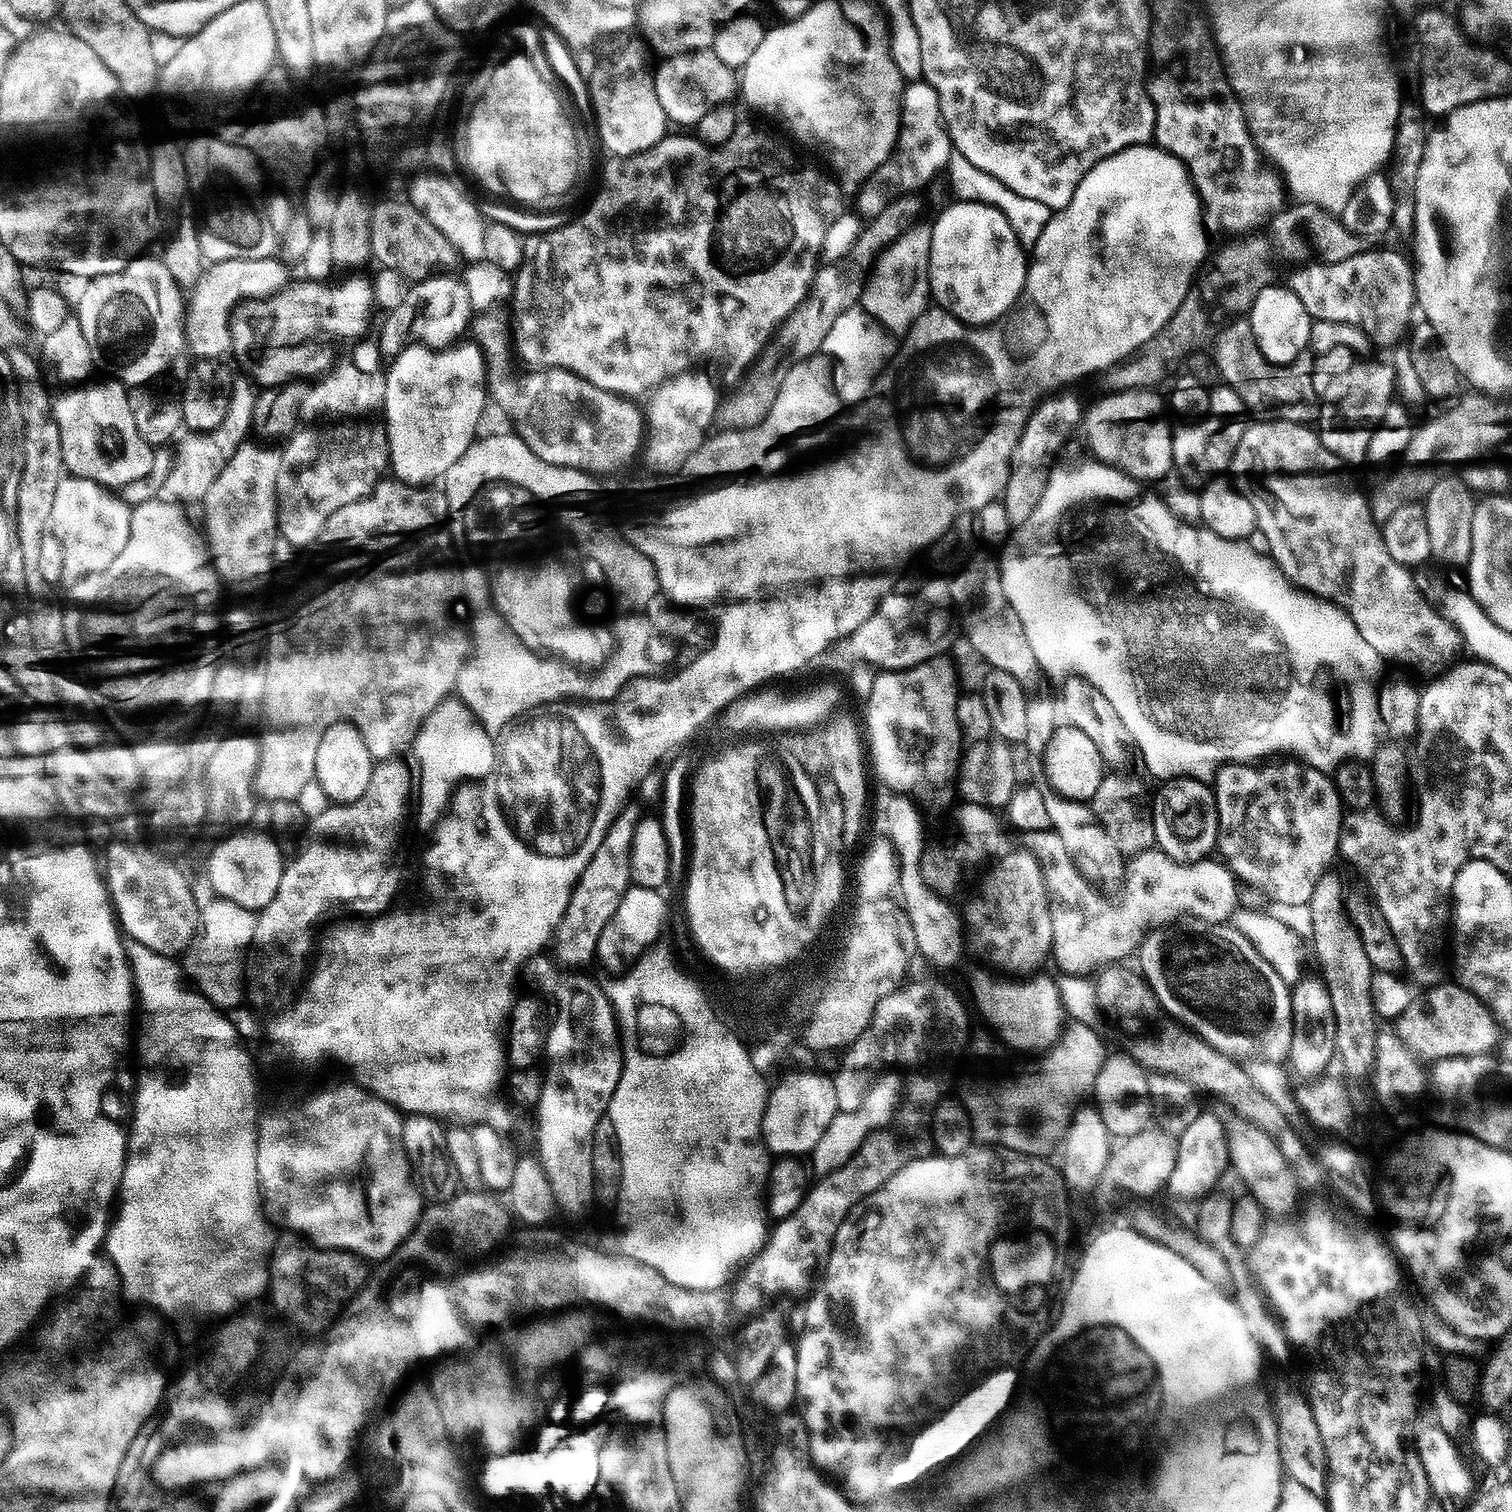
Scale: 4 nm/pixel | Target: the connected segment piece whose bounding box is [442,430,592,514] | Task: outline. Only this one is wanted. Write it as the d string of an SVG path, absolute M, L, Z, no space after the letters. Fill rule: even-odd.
M505 430L501 436L488 436L485 440L477 439L442 477L442 491L448 500L448 511L452 514L463 513L467 507L464 500L468 501L468 492L472 492L472 488L482 488L494 483L492 476L508 476L506 483L524 487L529 497L537 501L543 497L555 497L557 494L562 496L567 491L585 492L590 487L592 478L589 473L573 468L569 472L560 472L562 466L548 468L549 465L550 462L542 462L542 458L538 458L530 450L530 446L526 446L526 442L522 442L522 438L511 431ZM516 460L528 460L528 468L516 468Z

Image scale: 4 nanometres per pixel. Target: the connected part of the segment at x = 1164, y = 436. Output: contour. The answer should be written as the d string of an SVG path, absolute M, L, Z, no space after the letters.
M1131 388L1129 392L1118 392L1109 395L1108 400L1101 404L1089 407L1085 411L1082 421L1082 433L1088 439L1088 448L1091 455L1099 460L1101 464L1113 464L1115 468L1120 468L1134 479L1147 482L1147 480L1163 481L1168 471L1172 472L1174 465L1174 446L1172 445L1173 425L1168 425L1168 420L1164 417L1163 408L1166 404L1160 401L1159 391L1151 388Z

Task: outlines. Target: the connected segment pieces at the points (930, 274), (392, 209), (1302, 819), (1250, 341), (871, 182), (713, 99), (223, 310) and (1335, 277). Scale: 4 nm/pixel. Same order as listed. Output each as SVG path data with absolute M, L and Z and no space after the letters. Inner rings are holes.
M956 200L952 202L949 208L944 208L940 212L940 217L936 221L931 221L932 237L930 238L929 264L927 270L927 287L934 301L935 307L944 309L954 318L958 318L964 324L973 326L992 326L997 322L1003 321L1019 305L1024 294L1024 283L1026 282L1026 274L1030 263L1026 250L1018 242L1018 234L1014 232L1014 226L1010 224L1006 214L1002 209L997 208L995 204L983 204L982 202Z
M407 199L400 200L380 200L372 204L372 213L370 214L370 250L371 259L377 260L384 268L389 268L392 272L397 272L400 276L405 276L408 282L425 280L431 276L451 273L456 270L459 264L462 264L460 252L444 237L424 215L418 211Z
M1272 762L1269 763L1267 766L1257 766L1256 764L1224 764L1222 767L1220 767L1220 771L1217 772L1214 777L1216 809L1218 810L1218 838L1216 839L1216 847L1218 849L1219 855L1226 861L1228 869L1230 869L1230 871L1233 872L1234 875L1236 875L1239 881L1242 881L1245 885L1251 886L1253 889L1259 889L1260 892L1263 893L1263 895L1267 897L1268 900L1277 900L1277 902L1280 904L1289 904L1290 907L1296 908L1299 906L1299 904L1300 907L1307 905L1308 900L1314 894L1314 886L1318 886L1318 878L1322 878L1322 874L1326 871L1329 871L1329 868L1333 865L1331 864L1332 859L1337 859L1340 850L1340 821L1342 819L1342 805L1340 802L1340 795L1338 794L1338 790L1336 789L1336 781L1331 775L1329 775L1329 773L1318 770L1317 768L1311 768L1309 764L1305 764L1303 762L1288 762L1292 764L1276 763L1280 762Z
M1244 318L1233 319L1217 331L1215 348L1215 371L1224 379L1221 381L1232 388L1234 394L1238 394L1238 398L1242 398L1245 409L1253 417L1306 425L1311 425L1317 419L1318 401L1312 377L1314 360L1311 355L1300 356L1293 364L1270 362L1262 354L1262 350L1258 350L1258 342L1254 338L1252 328Z
M922 78L911 81L902 94L900 137L896 140L896 148L888 156L888 161L878 166L876 173L860 185L855 193L855 211L861 217L871 218L882 214L882 210L886 210L886 206L897 196L917 193L920 190L918 188L924 187L939 172L943 173L947 169L953 151L934 86Z
M707 48L697 52L679 52L673 56L663 57L654 68L654 90L662 110L666 110L673 125L688 124L694 126L706 110L719 104L735 101L738 96L737 69L726 66L718 59L714 51Z
M275 255L266 258L230 258L229 260L217 260L209 263L201 272L195 284L191 285L189 294L186 296L184 309L184 343L187 351L193 352L193 357L202 360L220 360L229 355L232 347L232 335L230 334L230 322L232 310L238 304L248 300L263 300L265 296L273 296L282 291L285 284L289 283L289 267Z
M1384 248L1381 252L1360 252L1354 258L1346 258L1346 262L1312 263L1297 267L1300 269L1286 284L1298 294L1313 320L1344 322L1361 328L1375 347L1377 344L1385 350L1405 339L1416 304L1416 278L1409 257L1407 260L1402 253Z

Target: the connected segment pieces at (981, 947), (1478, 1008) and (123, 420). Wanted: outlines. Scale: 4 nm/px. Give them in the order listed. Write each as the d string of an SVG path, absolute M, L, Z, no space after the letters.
M1019 851L1004 852L996 860L1001 859L985 874L968 909L963 909L962 919L971 951L973 948L976 952L985 952L998 967L1008 971L1005 973L1032 974L1044 959L1049 959L1054 926L1044 868L1033 852Z
M1441 982L1413 995L1406 1010L1394 1021L1394 1031L1417 1056L1440 1059L1443 1056L1461 1056L1473 1052L1492 1052L1500 1040L1502 1025L1483 1002L1458 982Z
M100 378L97 384L93 382L84 382L79 386L69 387L64 390L60 397L55 397L54 403L51 405L52 417L56 420L58 426L58 433L61 434L61 458L63 460L63 467L67 469L71 475L81 476L87 480L92 480L99 484L101 488L109 490L119 490L126 486L127 483L136 483L140 479L146 478L152 470L152 453L154 451L153 445L146 443L142 438L142 434L138 434L138 426L134 426L134 414L130 414L130 402L128 401L129 389L121 384L119 380L111 378Z

